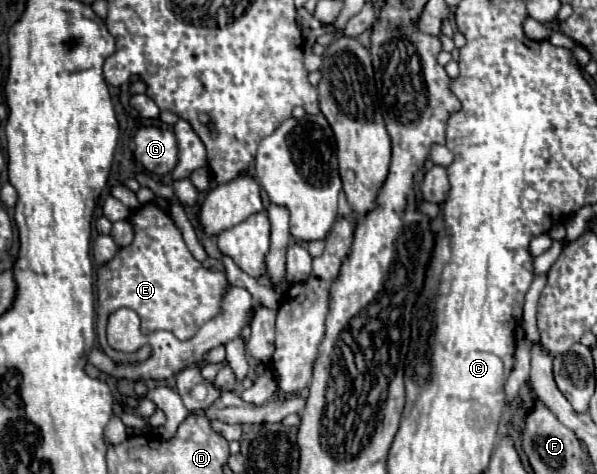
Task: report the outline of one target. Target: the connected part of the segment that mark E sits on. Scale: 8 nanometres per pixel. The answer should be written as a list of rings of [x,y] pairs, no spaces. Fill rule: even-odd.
[[[145,203],[141,209],[131,213],[129,221],[135,227],[135,239],[131,245],[123,247],[117,257],[109,263],[99,267],[97,271],[97,293],[99,293],[99,307],[97,307],[97,339],[101,349],[115,361],[115,363],[143,363],[151,357],[151,347],[145,345],[137,353],[125,355],[115,353],[105,341],[105,325],[109,313],[119,307],[133,309],[141,317],[141,331],[171,331],[177,339],[185,341],[191,339],[197,329],[209,321],[209,317],[219,313],[219,305],[223,299],[225,289],[229,287],[227,277],[219,271],[205,269],[193,255],[187,251],[185,241],[179,229],[173,225],[171,217],[155,207],[153,203]]]

